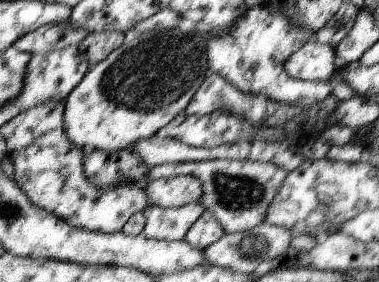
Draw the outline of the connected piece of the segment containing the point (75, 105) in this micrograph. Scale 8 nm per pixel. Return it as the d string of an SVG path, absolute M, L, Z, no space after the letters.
M176 27L129 35L121 46L112 50L101 62L90 65L85 76L63 101L63 130L71 146L86 150L111 152L128 148L139 138L157 135L177 114L183 113L187 103L207 73L206 41L197 33L182 32Z

